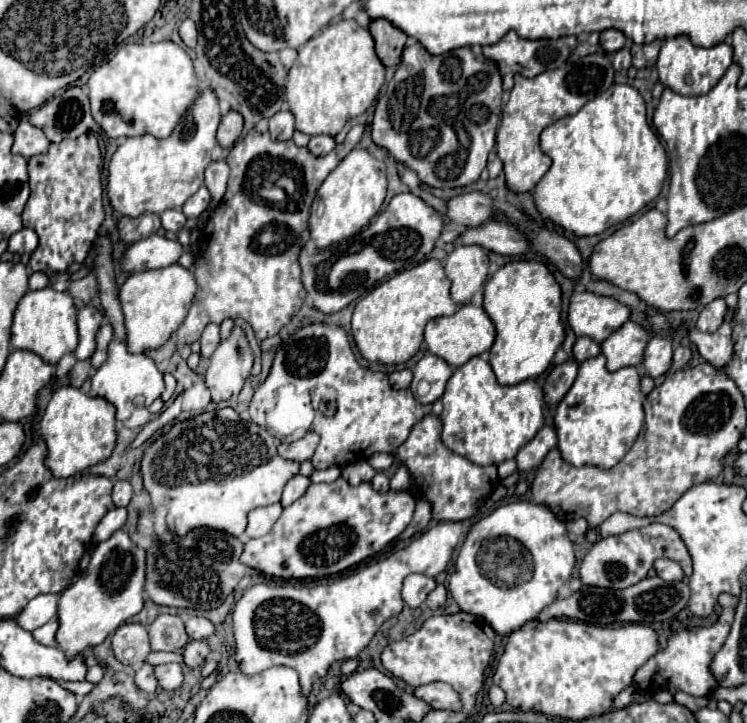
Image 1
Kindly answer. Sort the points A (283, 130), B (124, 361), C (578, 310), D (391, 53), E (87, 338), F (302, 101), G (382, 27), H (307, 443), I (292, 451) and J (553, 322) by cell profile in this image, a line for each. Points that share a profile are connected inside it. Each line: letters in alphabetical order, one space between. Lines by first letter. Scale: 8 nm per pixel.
A
B
C
D G
E
F
H I
J

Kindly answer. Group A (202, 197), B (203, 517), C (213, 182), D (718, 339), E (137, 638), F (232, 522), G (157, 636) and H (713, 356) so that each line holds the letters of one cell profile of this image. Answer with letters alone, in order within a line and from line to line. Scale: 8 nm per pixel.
A
B F
C
D H
E
G

